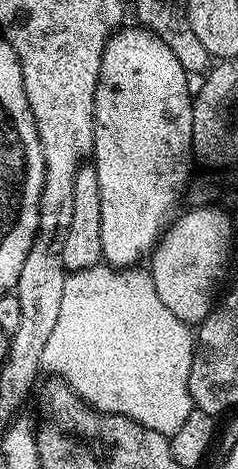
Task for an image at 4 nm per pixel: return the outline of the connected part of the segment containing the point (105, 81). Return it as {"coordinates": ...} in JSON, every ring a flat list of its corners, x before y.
{"coordinates":[[121,27,109,37,102,55,100,78,98,79,98,87,94,95,94,143,92,144,92,157,98,171,98,188,100,198,102,199,102,258,107,264,118,269,139,266,143,262,140,260,143,257,145,260,152,250,156,248,157,241,163,237,165,229,172,224,177,216,178,208,176,209,176,204,182,201,182,198,185,196,190,184,190,178,193,176,192,165,194,166,194,154,192,152,193,94,190,92,190,89,188,93,190,74,184,70,182,63,178,63,177,57,170,52,170,47,166,47,166,43,162,43,162,39,158,39,158,35,154,35,143,27,135,27,136,29,128,28]]}

